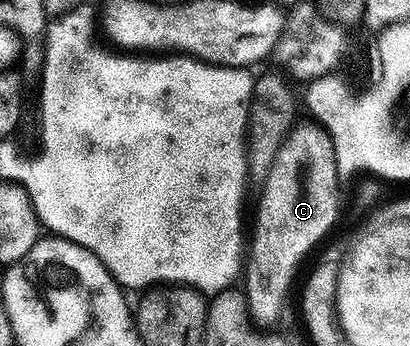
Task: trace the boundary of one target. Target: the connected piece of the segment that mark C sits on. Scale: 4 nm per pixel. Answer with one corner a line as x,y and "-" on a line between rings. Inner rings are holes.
297,124
284,138
268,178
262,183
264,194
256,209
256,226
250,229
250,244
242,269
242,292
248,298
253,320
262,327
275,326
272,324
284,309
296,268
331,231
340,207
341,178
336,171
332,140
323,125
311,124

